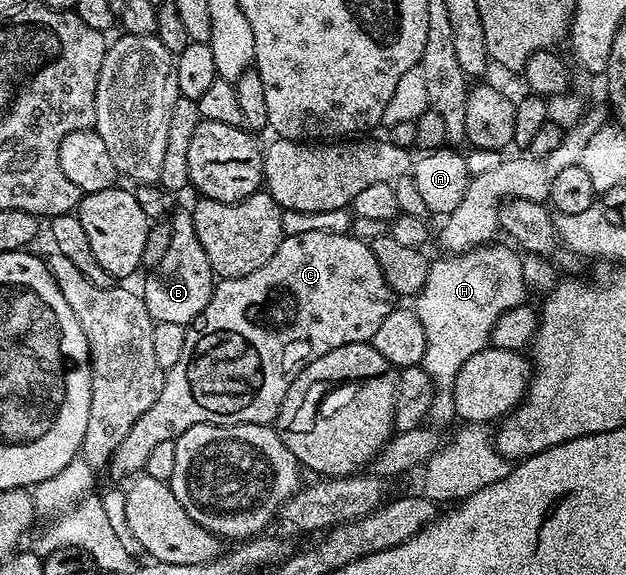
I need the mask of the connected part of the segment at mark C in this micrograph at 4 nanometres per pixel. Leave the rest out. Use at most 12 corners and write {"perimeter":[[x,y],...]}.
{"perimeter":[[284,236],[216,284],[110,459],[271,425],[297,375],[396,305],[368,242]]}

